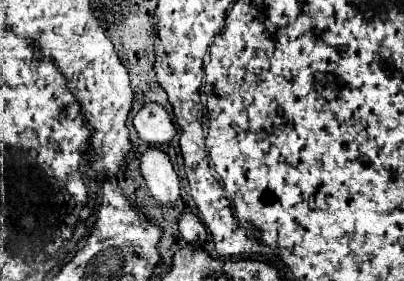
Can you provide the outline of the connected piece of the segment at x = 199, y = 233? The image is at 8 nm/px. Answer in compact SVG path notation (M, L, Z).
M190 212L182 214L178 220L178 230L180 230L180 236L194 246L202 246L206 242L204 224L200 222L200 218L196 214L190 214Z

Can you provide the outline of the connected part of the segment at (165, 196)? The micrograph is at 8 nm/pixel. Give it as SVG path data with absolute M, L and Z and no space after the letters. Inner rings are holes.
M148 148L140 156L140 172L146 180L152 196L160 204L170 204L180 198L180 182L172 168L172 162L166 152L160 148Z

